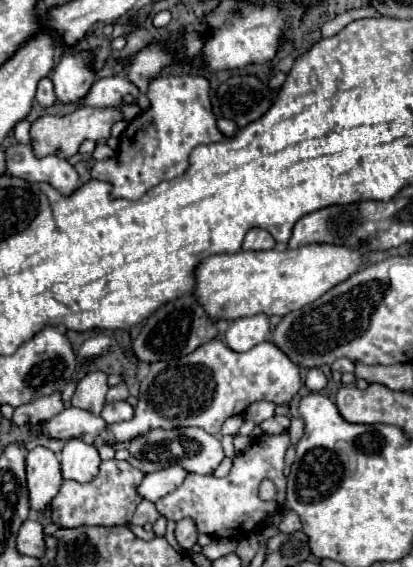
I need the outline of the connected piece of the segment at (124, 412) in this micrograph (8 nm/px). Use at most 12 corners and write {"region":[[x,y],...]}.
{"region":[[108,402],[102,408],[106,424],[130,420],[128,402]]}

